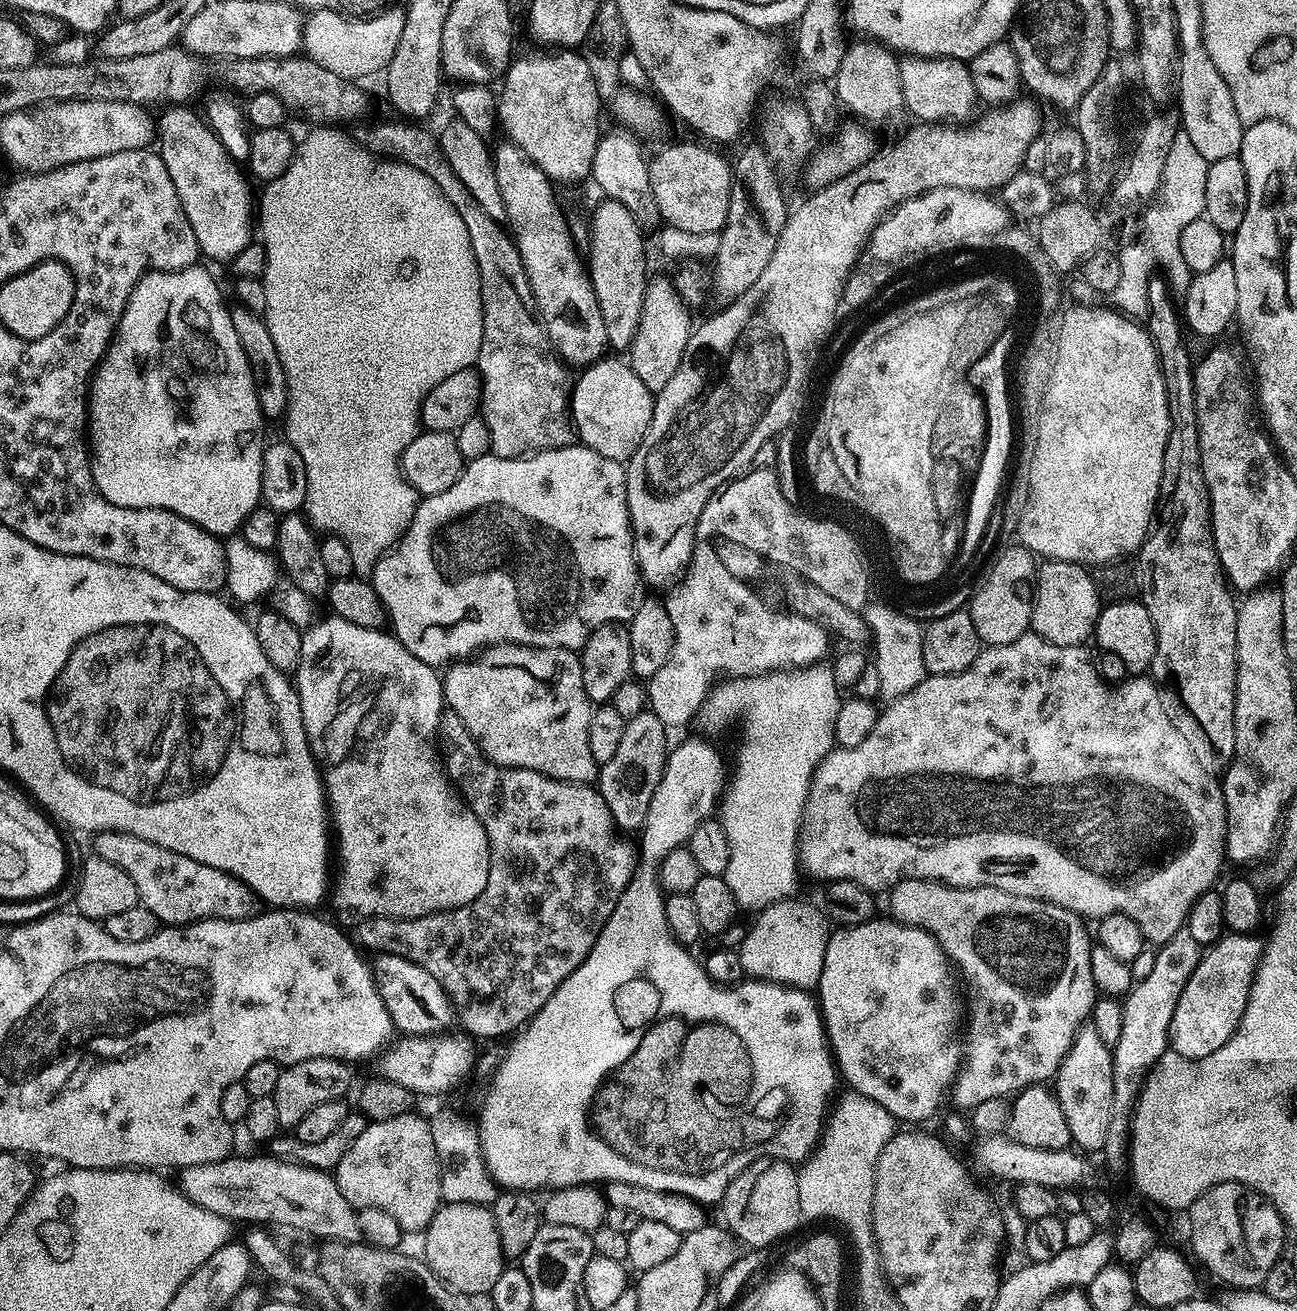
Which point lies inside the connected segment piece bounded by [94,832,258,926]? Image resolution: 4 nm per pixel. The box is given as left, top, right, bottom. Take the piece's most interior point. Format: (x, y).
(178, 891)

